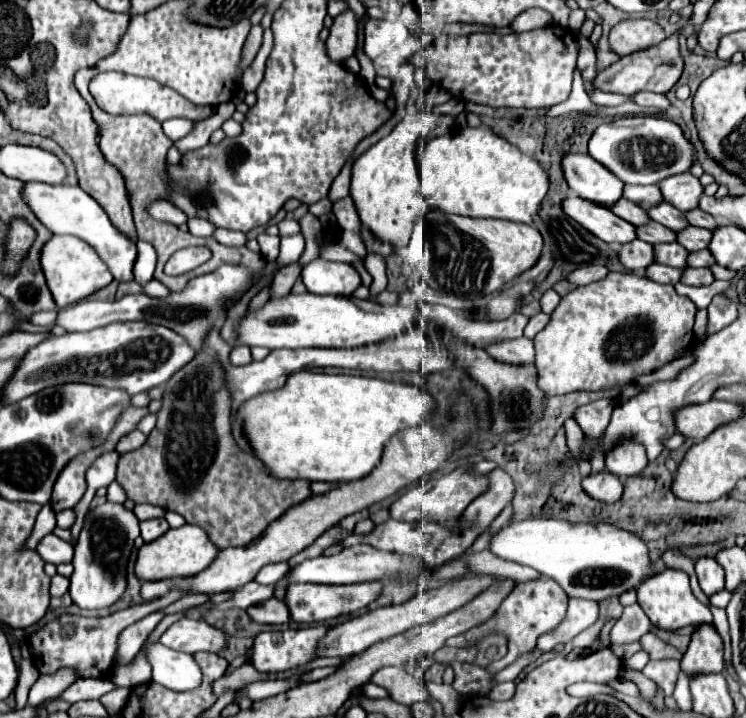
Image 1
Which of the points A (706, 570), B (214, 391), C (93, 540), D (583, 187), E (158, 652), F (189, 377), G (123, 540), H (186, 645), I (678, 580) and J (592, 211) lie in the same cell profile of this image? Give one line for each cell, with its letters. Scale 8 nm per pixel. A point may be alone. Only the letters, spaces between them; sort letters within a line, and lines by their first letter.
A
B F
C G
D
E
H
I
J

